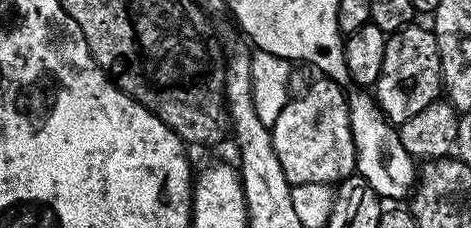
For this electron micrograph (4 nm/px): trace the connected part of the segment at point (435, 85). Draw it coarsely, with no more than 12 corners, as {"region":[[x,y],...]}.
{"region":[[428,25],[388,35],[375,97],[394,124],[442,93]]}

